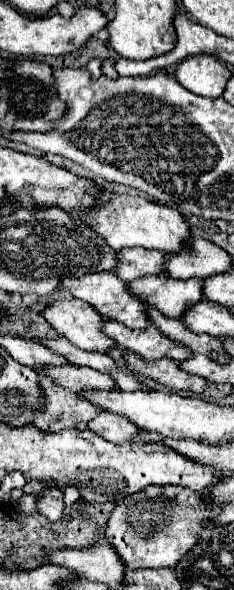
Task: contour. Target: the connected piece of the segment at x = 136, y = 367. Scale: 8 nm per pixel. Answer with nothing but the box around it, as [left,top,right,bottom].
[124,351,208,395]

